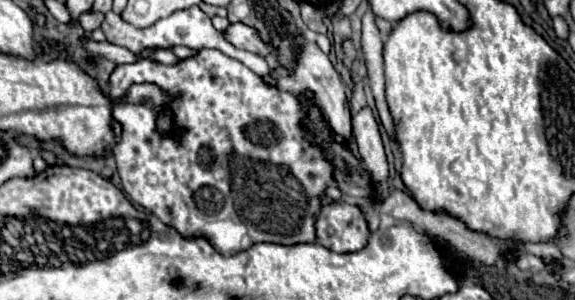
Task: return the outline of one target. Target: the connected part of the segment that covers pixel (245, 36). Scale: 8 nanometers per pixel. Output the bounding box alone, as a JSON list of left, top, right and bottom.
[224,24,274,58]

